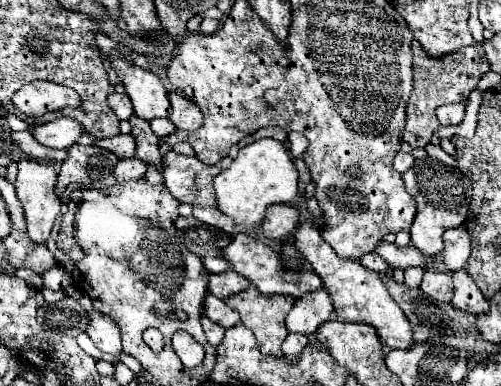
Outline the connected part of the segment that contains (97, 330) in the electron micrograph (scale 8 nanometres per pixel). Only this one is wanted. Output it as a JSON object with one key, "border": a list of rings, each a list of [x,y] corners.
{"border":[[[88,310],[88,320],[90,322],[88,322],[86,334],[96,344],[96,348],[100,348],[106,354],[120,356],[122,342],[120,342],[118,326],[106,314],[102,314],[98,310]]]}

